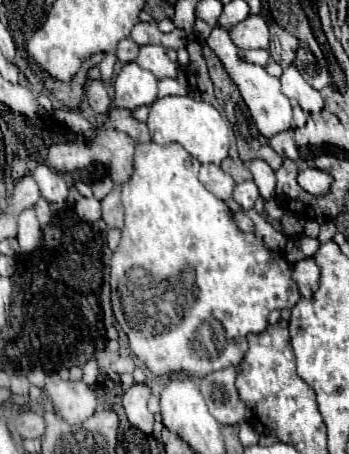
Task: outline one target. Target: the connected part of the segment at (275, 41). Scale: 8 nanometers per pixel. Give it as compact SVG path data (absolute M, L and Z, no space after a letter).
M270 24L270 56L274 62L278 62L282 68L290 66L296 50L298 50L298 40L288 34L284 28L280 28L278 24Z

